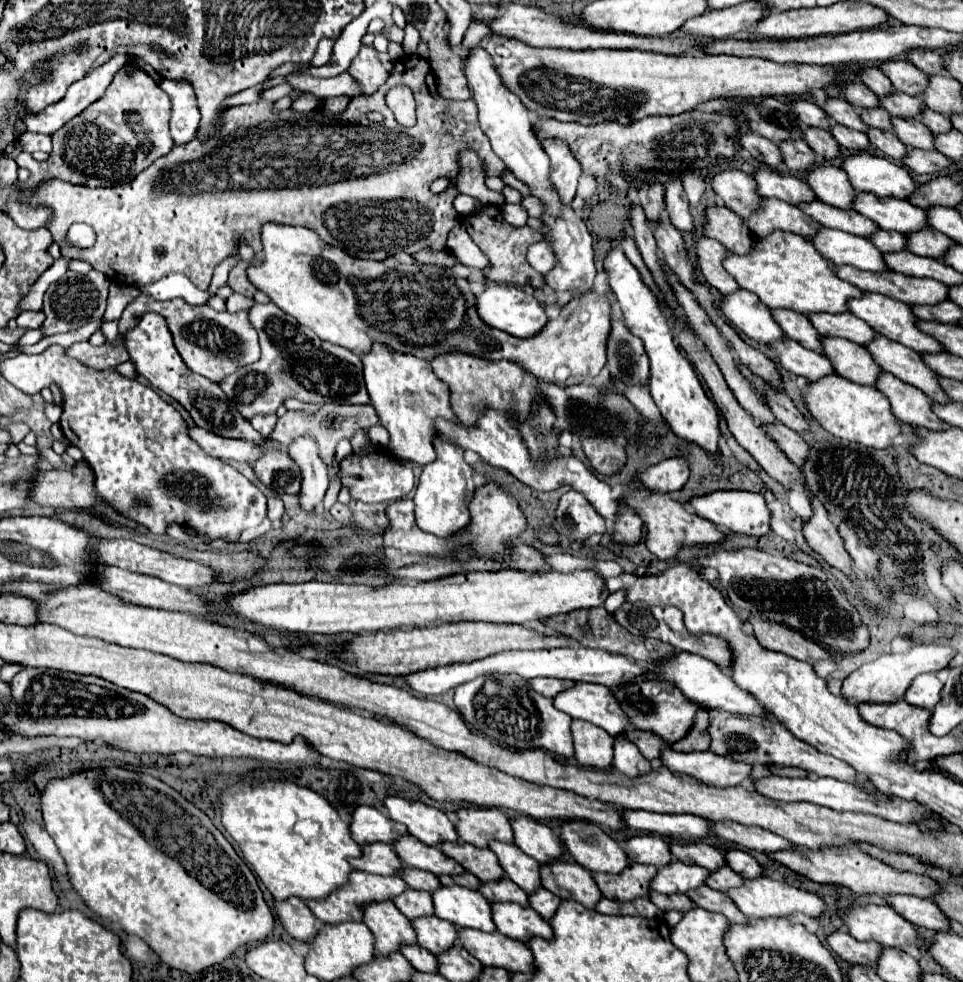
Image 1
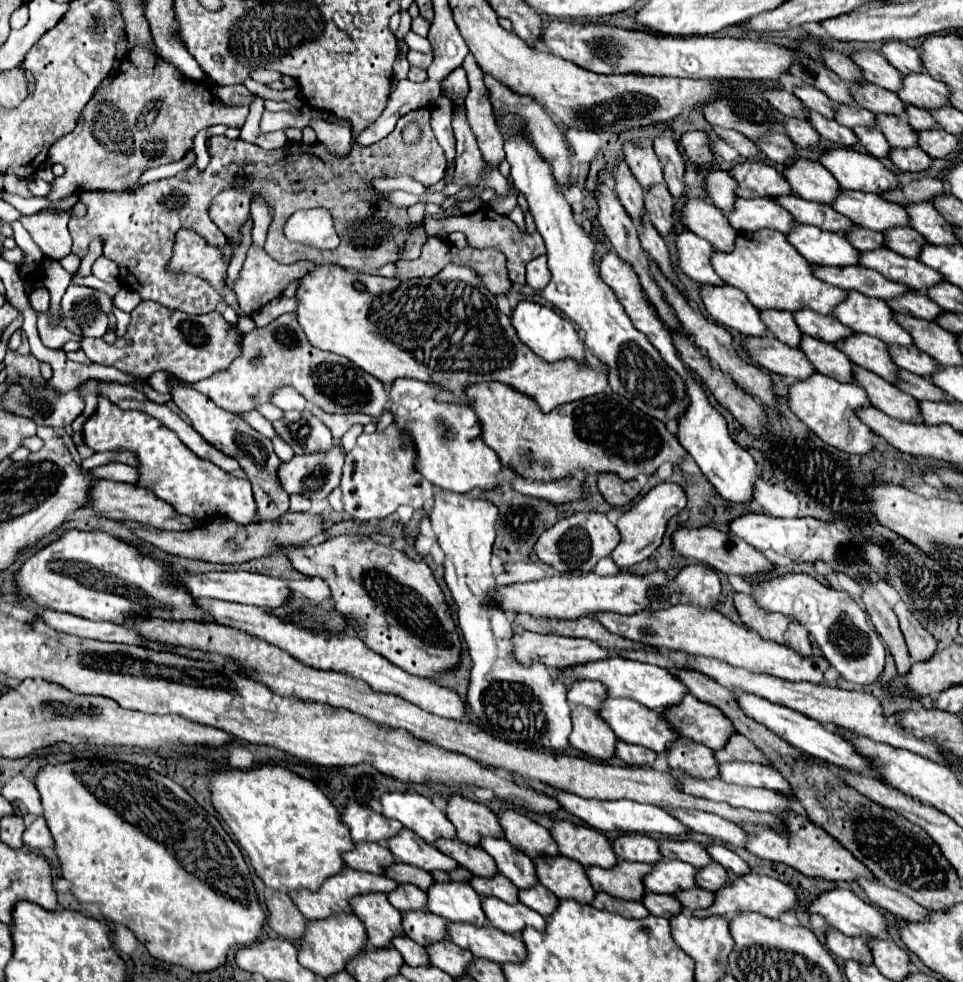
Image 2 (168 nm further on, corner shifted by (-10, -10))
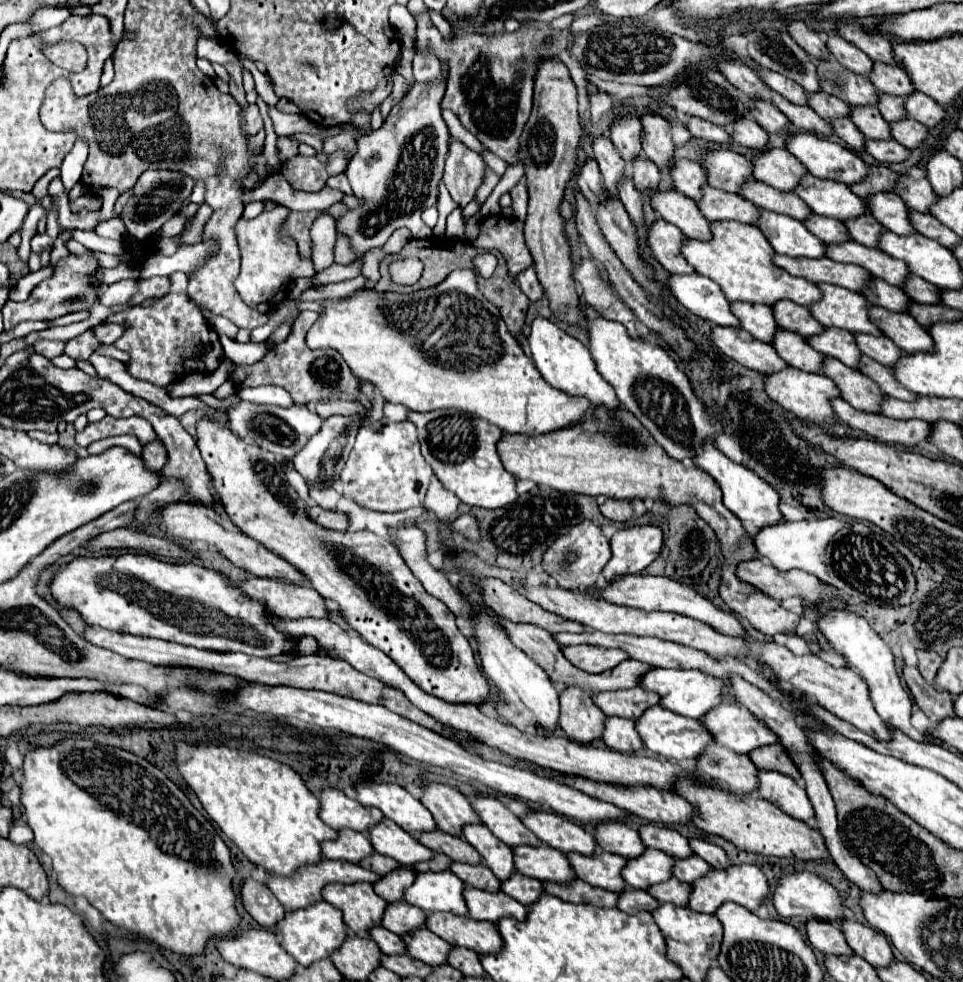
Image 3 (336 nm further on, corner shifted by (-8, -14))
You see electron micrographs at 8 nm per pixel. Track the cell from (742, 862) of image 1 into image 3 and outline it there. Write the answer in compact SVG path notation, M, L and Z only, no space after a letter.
M690 838L690 848L694 854L698 854L700 858L704 858L712 868L720 870L726 866L726 852L720 848L720 846L714 846L706 840L700 840L700 838Z

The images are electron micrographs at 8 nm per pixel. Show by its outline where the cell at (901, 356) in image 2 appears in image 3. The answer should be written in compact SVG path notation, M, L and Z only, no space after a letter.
M854 334L854 342L858 346L858 350L866 356L870 356L872 360L884 364L884 366L894 366L900 356L902 350L894 346L894 342L886 336L872 336L872 334Z

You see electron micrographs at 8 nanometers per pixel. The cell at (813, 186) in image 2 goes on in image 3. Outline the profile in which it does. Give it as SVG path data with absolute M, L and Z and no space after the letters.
M766 148L764 152L750 156L750 162L752 176L756 180L762 180L764 184L784 192L792 192L806 174L804 166L800 166L800 162L796 162L796 158L792 158L786 148Z

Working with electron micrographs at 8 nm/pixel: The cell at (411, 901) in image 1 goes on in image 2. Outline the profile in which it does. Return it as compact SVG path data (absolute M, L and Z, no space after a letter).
M398 886L398 890L394 890L394 894L388 894L388 900L400 912L426 908L426 892L418 890L416 886Z

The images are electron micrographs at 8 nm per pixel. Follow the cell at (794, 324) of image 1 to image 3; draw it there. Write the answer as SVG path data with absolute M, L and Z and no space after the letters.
M730 302L732 314L736 314L740 328L750 332L754 338L762 342L770 342L776 332L776 320L772 316L770 306L756 306L750 302Z

